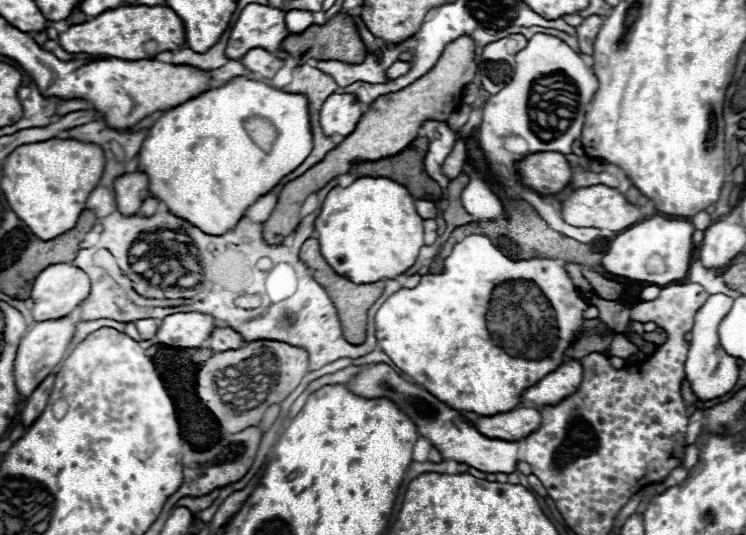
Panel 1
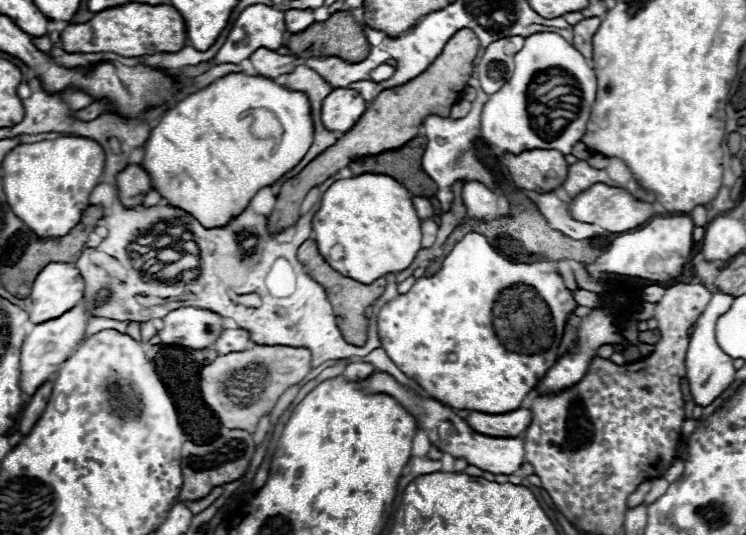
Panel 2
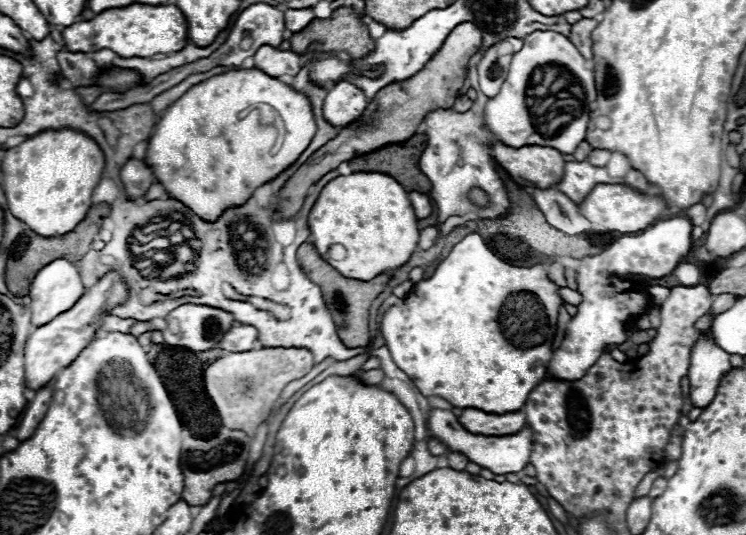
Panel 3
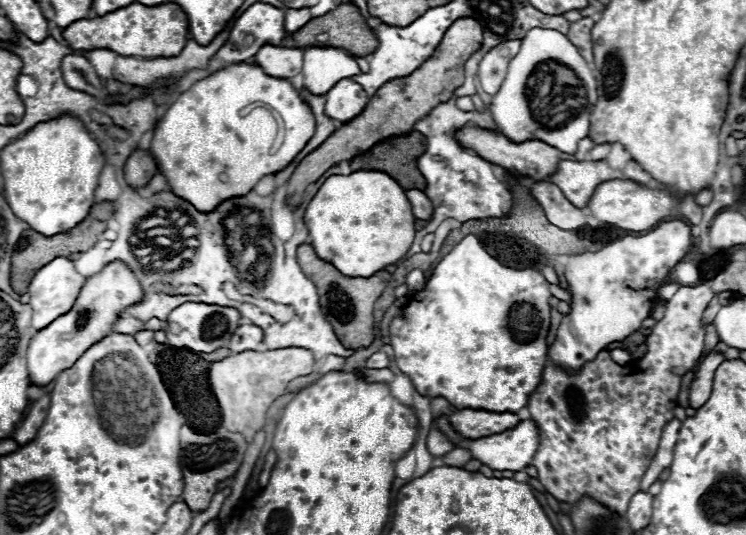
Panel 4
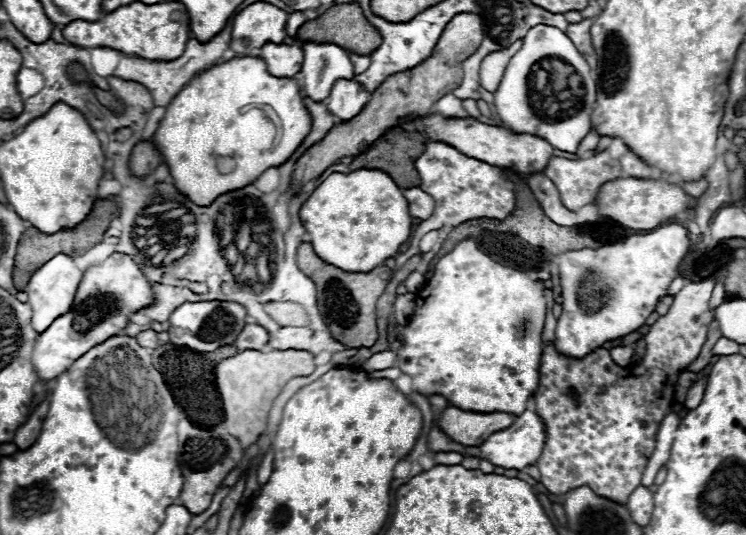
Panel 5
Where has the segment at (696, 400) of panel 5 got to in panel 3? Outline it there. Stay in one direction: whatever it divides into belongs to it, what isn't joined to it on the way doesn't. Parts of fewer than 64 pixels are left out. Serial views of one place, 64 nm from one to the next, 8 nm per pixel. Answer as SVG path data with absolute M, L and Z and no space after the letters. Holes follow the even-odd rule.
M712 328L702 330L690 354L690 400L698 408L706 408L720 386L724 372L730 372L730 354L726 354L712 338Z

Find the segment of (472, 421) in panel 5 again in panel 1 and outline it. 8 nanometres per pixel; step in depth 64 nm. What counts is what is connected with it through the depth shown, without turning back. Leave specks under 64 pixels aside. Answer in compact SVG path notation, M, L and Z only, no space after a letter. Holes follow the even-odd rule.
M518 408L496 416L480 416L476 428L488 438L502 438L508 442L520 442L538 430L542 416L534 408Z

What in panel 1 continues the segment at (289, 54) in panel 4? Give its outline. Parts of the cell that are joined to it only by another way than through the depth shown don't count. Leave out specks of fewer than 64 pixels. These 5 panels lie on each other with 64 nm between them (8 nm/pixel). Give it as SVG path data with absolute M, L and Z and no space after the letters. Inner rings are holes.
M254 48L248 54L244 54L240 58L240 62L250 70L260 74L262 78L274 78L274 74L284 66L284 60L272 56L268 50L264 48Z

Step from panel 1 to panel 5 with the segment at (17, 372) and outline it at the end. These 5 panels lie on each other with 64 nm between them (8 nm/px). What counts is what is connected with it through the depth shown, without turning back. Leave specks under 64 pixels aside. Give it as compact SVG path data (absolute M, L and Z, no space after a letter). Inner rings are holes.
M112 254L100 266L92 266L86 270L76 298L74 308L56 318L42 334L38 334L32 350L32 366L38 374L38 380L52 380L72 366L82 354L86 354L92 346L104 342L110 336L122 332L128 322L128 316L136 310L152 304L152 290L138 264L126 254Z

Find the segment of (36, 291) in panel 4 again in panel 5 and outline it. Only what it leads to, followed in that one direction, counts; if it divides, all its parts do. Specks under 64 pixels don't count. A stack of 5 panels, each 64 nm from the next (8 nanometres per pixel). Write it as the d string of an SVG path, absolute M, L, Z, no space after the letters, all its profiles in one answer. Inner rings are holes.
M66 254L54 256L52 260L48 260L44 266L40 266L32 274L32 278L26 286L26 294L28 294L28 304L32 306L32 312L34 312L32 314L32 326L36 332L46 330L58 316L66 314L72 308L80 280L82 280L82 272L76 268L74 260Z

